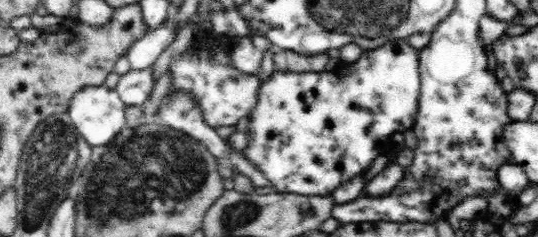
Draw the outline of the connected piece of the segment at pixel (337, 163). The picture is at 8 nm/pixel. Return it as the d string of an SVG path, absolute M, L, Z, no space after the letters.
M405 38L395 39L386 42L373 50L364 50L359 58L349 63L349 66L341 72L329 69L323 72L305 73L291 72L289 70L273 70L273 74L269 78L259 78L259 89L257 104L247 114L248 126L243 132L250 135L249 144L240 152L255 165L257 171L263 173L265 178L271 182L272 186L279 192L295 193L303 196L325 196L331 194L339 185L349 182L351 178L365 173L375 158L379 155L386 154L385 144L387 140L395 134L395 132L403 133L407 128L412 128L415 125L415 116L417 116L417 102L419 102L419 92L421 90L421 81L419 74L419 51L414 46L409 44Z

